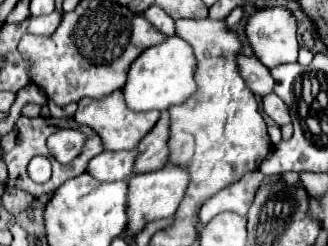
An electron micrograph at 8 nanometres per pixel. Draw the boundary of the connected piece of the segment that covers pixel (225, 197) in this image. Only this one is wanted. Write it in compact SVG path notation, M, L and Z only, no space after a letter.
M260 170L248 172L242 180L226 186L216 196L212 196L200 210L200 220L208 222L220 212L236 212L238 216L246 216L254 194L264 186L264 174Z

